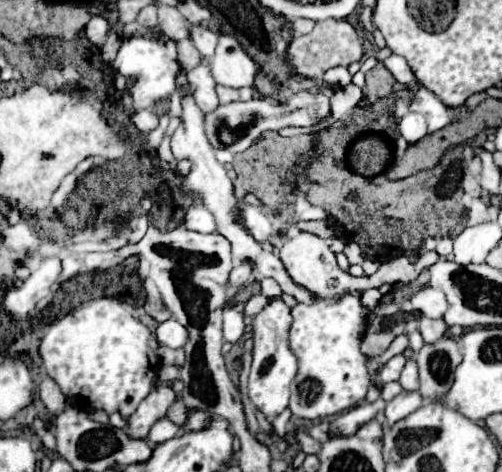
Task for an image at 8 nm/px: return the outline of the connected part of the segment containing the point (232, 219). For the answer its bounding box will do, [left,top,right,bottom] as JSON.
[170,70,270,272]

